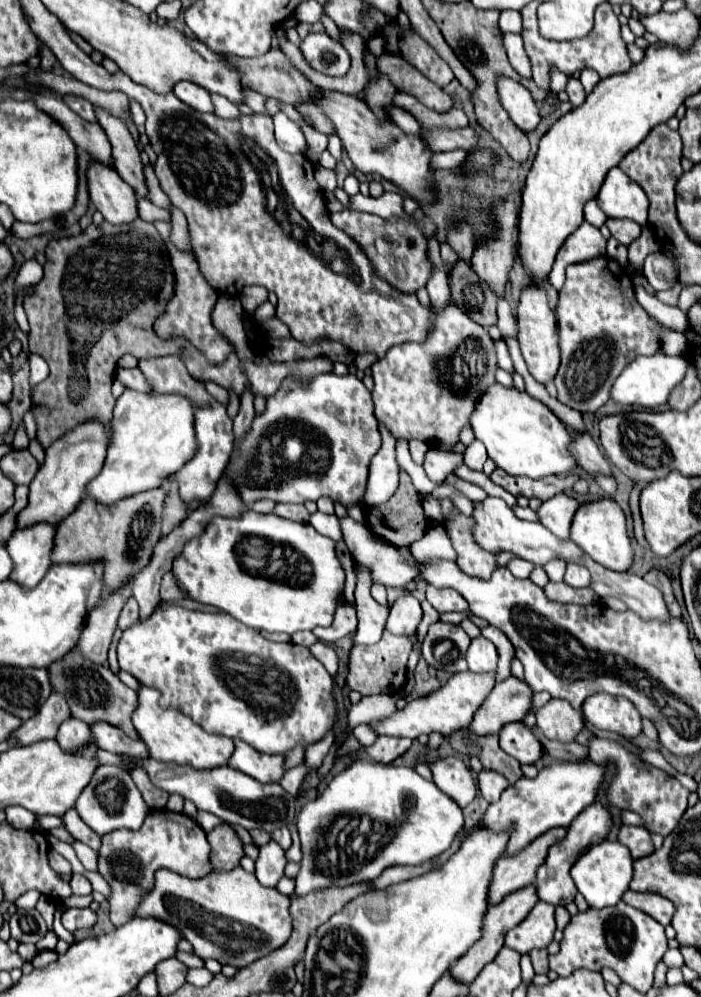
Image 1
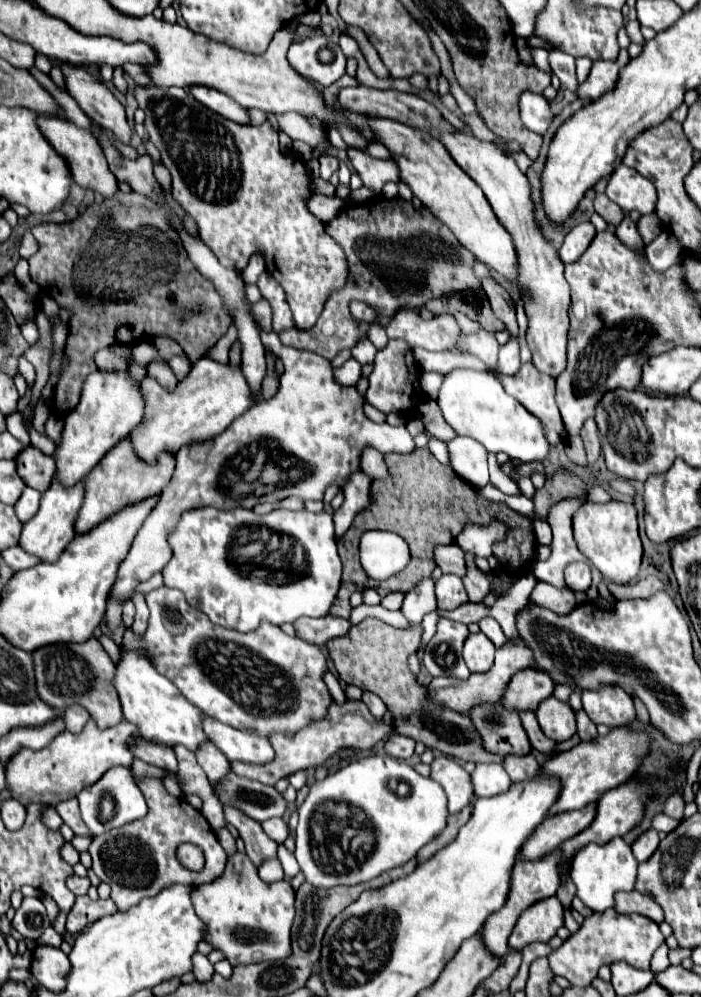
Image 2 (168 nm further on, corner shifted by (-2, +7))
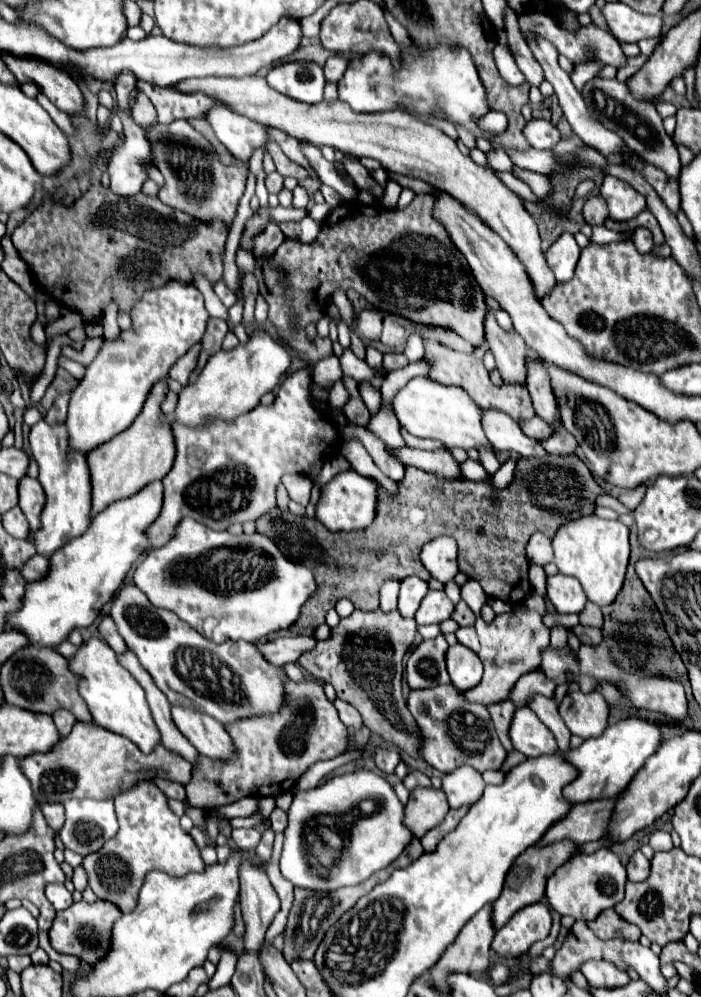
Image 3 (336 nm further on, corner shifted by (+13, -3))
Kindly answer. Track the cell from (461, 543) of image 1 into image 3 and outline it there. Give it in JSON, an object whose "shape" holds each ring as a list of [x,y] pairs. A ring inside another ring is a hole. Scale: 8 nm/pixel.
{"shape":[[[458,602],[456,610],[452,614],[452,620],[456,620],[460,626],[474,626],[476,616],[474,616],[474,612],[470,610],[470,606],[466,602]]]}

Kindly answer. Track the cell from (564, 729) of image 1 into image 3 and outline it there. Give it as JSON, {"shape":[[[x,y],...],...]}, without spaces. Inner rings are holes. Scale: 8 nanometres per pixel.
{"shape":[[[528,706],[516,710],[510,726],[510,738],[514,748],[530,758],[558,752],[556,738],[548,728],[544,728],[544,724],[540,724],[538,716]]]}

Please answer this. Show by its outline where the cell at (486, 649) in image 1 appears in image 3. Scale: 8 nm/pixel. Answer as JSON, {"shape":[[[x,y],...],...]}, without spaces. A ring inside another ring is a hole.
{"shape":[[[462,644],[448,648],[446,664],[448,664],[448,674],[452,678],[452,684],[458,690],[470,690],[482,678],[480,658],[476,656],[476,652],[472,652],[470,648],[464,648]]]}

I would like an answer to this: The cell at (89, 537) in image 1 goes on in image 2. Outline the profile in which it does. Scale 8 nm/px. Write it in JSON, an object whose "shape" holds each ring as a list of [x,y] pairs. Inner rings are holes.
{"shape":[[[129,436],[123,438],[117,446],[113,446],[99,460],[99,464],[85,478],[87,492],[85,492],[85,500],[83,500],[79,518],[75,522],[77,534],[83,534],[83,532],[91,530],[99,522],[103,522],[105,518],[109,518],[111,514],[115,514],[119,508],[131,506],[133,502],[139,502],[143,498],[149,498],[149,496],[155,496],[155,494],[163,492],[163,488],[171,480],[173,468],[175,468],[175,454],[159,454],[157,462],[147,466],[147,462],[143,462],[135,454],[135,448],[131,444],[131,438]]]}

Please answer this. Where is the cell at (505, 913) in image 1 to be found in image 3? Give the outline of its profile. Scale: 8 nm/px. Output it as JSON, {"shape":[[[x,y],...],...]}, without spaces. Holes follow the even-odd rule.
{"shape":[[[556,842],[550,846],[530,846],[526,852],[522,852],[520,858],[514,860],[514,864],[510,866],[508,874],[506,874],[506,882],[504,882],[504,890],[500,894],[500,898],[492,904],[492,924],[496,930],[500,930],[520,908],[528,906],[528,904],[536,904],[542,896],[544,896],[544,888],[548,882],[548,876],[552,876],[552,872],[564,864],[574,852],[576,852],[576,844],[574,842]]]}

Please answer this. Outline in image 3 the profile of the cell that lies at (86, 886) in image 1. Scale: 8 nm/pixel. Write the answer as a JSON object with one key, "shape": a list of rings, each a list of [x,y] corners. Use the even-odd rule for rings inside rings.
{"shape":[[[48,884],[46,898],[52,902],[56,910],[66,910],[72,904],[72,894],[64,888],[64,884]]]}

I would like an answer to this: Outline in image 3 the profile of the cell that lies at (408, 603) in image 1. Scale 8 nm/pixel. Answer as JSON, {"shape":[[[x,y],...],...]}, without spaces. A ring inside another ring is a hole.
{"shape":[[[408,576],[400,582],[400,596],[398,596],[398,612],[404,618],[414,618],[422,598],[428,592],[428,582],[418,576]]]}

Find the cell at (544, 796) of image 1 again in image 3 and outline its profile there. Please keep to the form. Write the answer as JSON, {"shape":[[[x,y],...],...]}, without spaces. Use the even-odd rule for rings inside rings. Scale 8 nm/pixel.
{"shape":[[[626,718],[616,722],[614,726],[608,726],[602,736],[588,738],[580,748],[564,754],[566,762],[570,762],[578,770],[578,776],[564,788],[564,798],[570,804],[580,804],[584,800],[604,800],[604,796],[616,796],[628,786],[634,774],[658,750],[658,746],[660,730],[656,724],[640,718]]]}

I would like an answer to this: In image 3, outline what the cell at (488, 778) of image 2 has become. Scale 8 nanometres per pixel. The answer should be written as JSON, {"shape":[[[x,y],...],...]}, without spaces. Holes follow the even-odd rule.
{"shape":[[[460,766],[442,778],[442,790],[448,796],[450,808],[472,806],[474,802],[480,800],[480,796],[484,794],[484,788],[486,788],[486,782],[482,774],[468,766]]]}

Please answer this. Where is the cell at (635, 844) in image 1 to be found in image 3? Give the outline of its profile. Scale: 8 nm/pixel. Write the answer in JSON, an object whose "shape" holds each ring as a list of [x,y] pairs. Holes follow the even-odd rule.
{"shape":[[[636,850],[636,852],[632,854],[626,870],[628,870],[628,880],[630,880],[630,882],[642,882],[642,880],[646,880],[648,874],[650,874],[650,860],[648,860],[640,850]]]}

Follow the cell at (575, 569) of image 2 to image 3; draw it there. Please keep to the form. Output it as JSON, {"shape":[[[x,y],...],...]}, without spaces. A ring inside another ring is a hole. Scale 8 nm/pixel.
{"shape":[[[564,574],[548,576],[548,598],[552,600],[552,604],[560,614],[580,612],[586,604],[586,594],[580,582]]]}

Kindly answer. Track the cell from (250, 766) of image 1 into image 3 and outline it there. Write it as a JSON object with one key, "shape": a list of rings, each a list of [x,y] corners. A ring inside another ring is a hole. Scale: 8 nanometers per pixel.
{"shape":[[[172,706],[172,720],[202,756],[212,760],[230,760],[236,756],[236,748],[232,748],[232,738],[228,736],[226,728],[210,716]]]}

